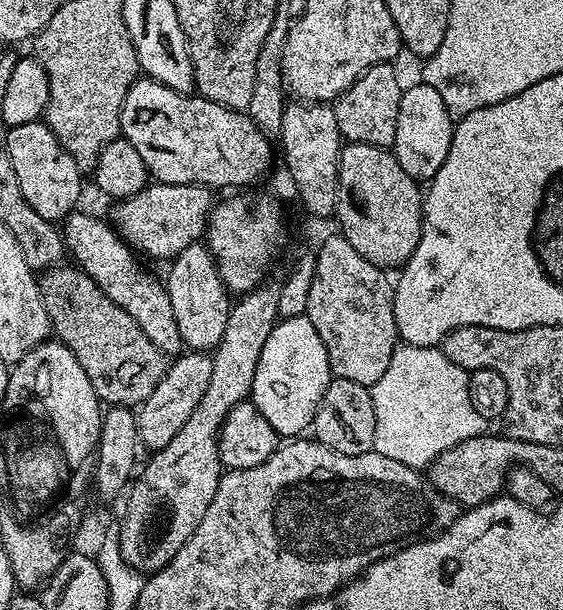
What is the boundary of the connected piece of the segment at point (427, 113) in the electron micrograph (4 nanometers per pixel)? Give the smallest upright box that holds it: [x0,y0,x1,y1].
[393,83,453,183]

